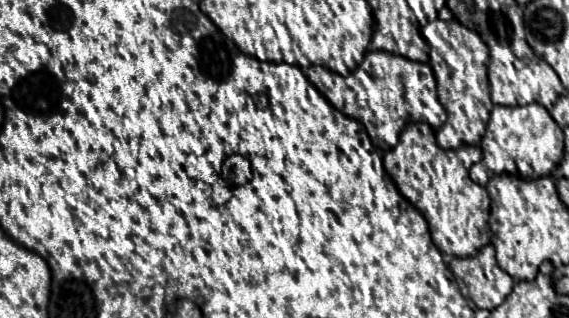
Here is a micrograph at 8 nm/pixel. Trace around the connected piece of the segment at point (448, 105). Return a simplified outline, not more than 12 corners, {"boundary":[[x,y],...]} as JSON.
{"boundary":[[437,18],[420,32],[449,120],[445,150],[477,146],[493,108],[489,48]]}

